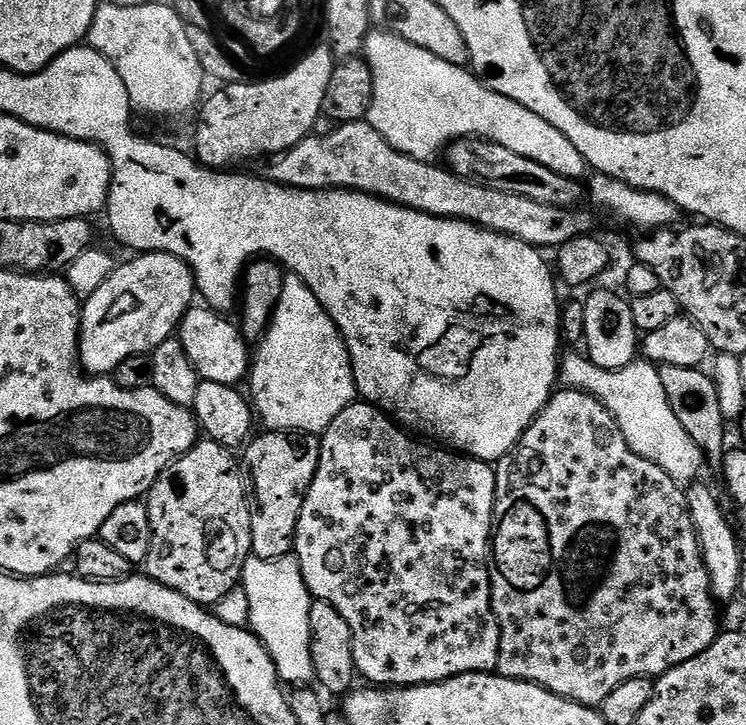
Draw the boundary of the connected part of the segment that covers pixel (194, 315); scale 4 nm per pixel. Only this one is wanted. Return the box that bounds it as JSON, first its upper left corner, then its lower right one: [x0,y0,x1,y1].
[178,306,250,386]

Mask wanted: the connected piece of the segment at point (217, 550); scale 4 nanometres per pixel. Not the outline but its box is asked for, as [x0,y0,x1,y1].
[143,439,252,606]

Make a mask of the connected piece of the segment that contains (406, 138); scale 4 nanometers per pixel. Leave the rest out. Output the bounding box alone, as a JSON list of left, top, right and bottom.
[366,31,589,180]

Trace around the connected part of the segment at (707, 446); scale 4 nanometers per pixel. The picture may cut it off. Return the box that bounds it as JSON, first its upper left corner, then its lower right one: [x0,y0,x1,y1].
[659,366,728,469]

